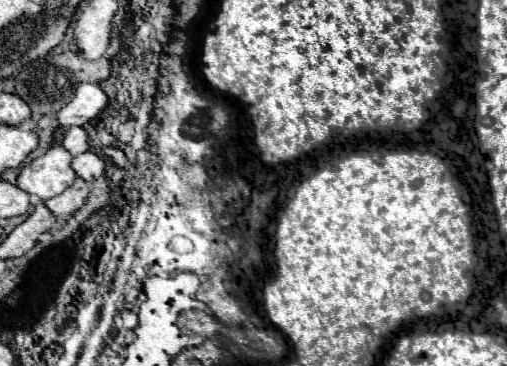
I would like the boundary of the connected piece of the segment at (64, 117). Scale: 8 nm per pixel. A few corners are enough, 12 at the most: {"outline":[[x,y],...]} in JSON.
{"outline":[[82,83],[58,111],[64,127],[84,125],[108,103],[94,83]]}

